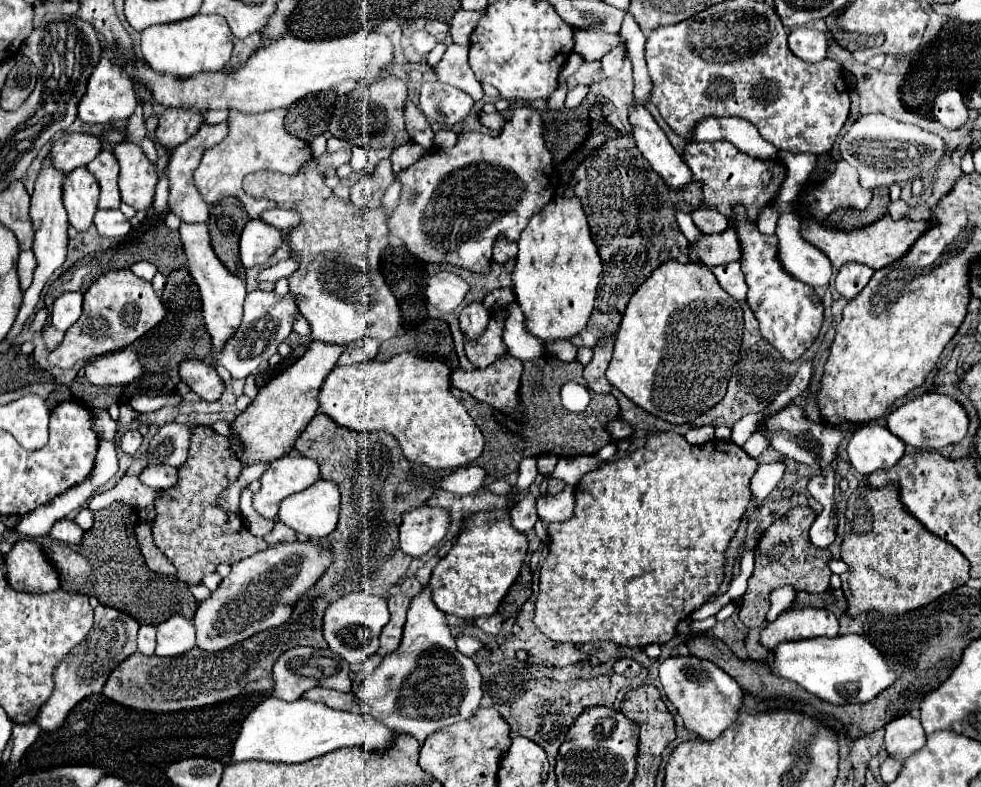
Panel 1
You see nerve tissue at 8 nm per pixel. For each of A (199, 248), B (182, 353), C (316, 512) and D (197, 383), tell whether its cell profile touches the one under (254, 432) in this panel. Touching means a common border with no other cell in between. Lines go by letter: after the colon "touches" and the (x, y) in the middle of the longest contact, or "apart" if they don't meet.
A: apart
B: apart
C: apart
D: apart

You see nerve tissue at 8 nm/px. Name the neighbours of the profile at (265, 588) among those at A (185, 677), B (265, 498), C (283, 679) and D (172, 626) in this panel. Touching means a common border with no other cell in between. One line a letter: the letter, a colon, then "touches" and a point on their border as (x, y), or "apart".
A: touches (287, 619)
B: apart
C: apart
D: touches (194, 632)

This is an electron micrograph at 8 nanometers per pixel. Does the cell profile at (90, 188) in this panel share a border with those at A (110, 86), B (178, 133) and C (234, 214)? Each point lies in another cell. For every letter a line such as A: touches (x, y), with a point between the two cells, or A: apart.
A: apart
B: apart
C: apart

